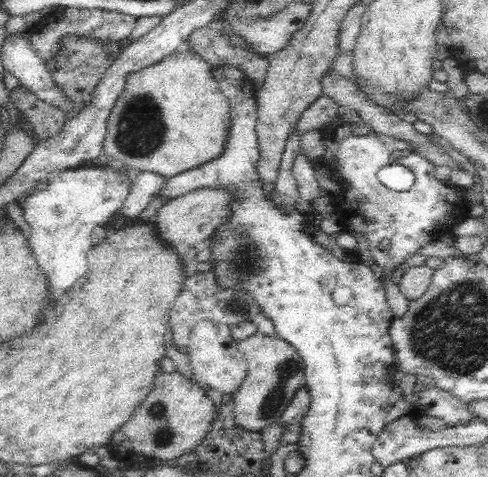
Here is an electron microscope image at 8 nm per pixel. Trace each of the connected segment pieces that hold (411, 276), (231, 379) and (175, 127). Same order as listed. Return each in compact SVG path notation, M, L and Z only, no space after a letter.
M430 258L428 264L412 267L401 276L401 281L398 283L399 288L410 303L419 299L428 290L434 272L442 266L444 266L442 258Z
M202 321L192 327L189 344L185 352L190 357L191 367L196 381L205 387L212 388L220 394L233 394L240 388L245 379L248 367L244 355L237 347L237 342L232 339L230 327L224 323Z
M181 47L148 68L130 72L107 121L103 146L106 157L137 172L156 172L167 179L215 160L226 145L231 117L228 99L211 68L200 55L190 54L188 49Z

